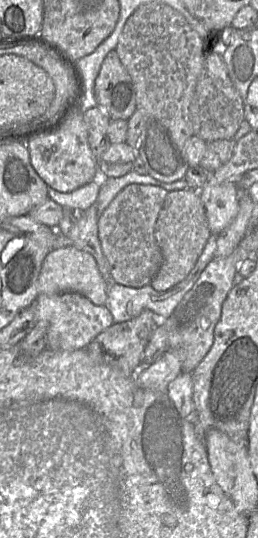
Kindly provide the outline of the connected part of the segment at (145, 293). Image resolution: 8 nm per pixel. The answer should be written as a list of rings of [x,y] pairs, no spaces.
[[[218,234],[210,235],[202,254],[200,255],[199,259],[197,260],[195,266],[190,271],[190,273],[182,281],[180,281],[178,284],[176,284],[167,291],[156,291],[150,285],[146,285],[140,288],[127,287],[117,284],[116,282],[113,282],[111,285],[109,285],[108,297],[105,306],[110,311],[114,323],[129,321],[134,317],[137,317],[144,310],[150,310],[154,312],[160,318],[160,321],[163,319],[167,319],[172,314],[175,307],[178,305],[183,296],[187,293],[187,291],[193,287],[205,267],[214,258],[217,235]]]

